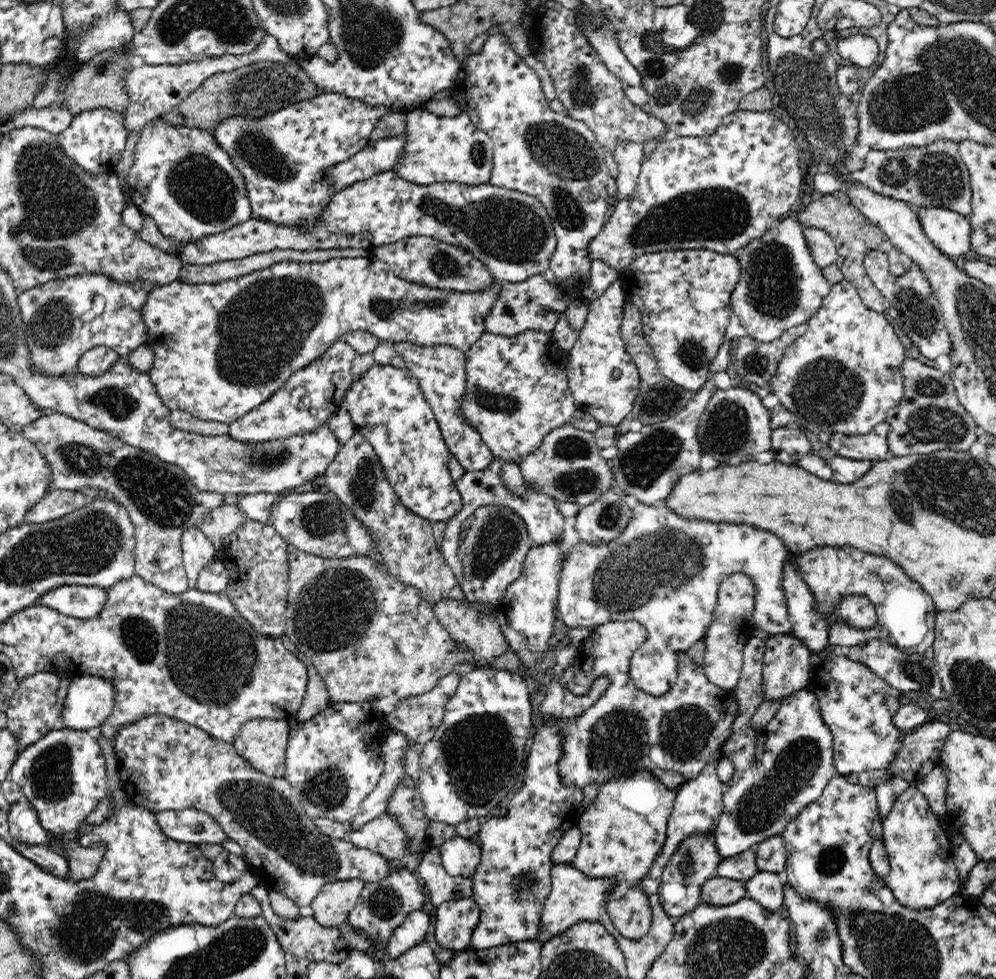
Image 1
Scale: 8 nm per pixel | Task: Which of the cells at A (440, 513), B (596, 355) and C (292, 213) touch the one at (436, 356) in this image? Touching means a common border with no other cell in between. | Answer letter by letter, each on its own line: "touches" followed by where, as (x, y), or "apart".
A: touches (430, 408)
B: apart
C: apart

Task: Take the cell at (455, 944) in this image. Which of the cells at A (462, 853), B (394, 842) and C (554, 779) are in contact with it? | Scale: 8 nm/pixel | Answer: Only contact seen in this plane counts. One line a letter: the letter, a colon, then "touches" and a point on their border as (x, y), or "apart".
A: apart
B: apart
C: touches (477, 920)

